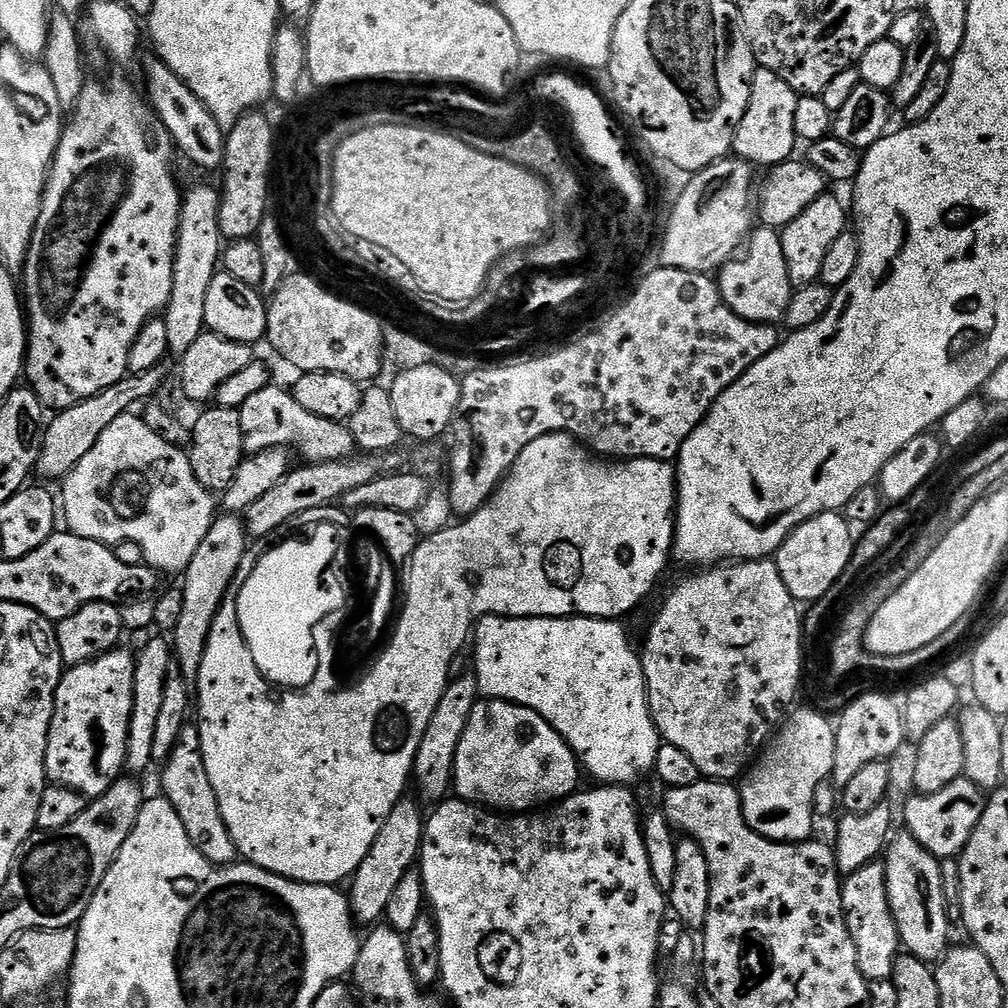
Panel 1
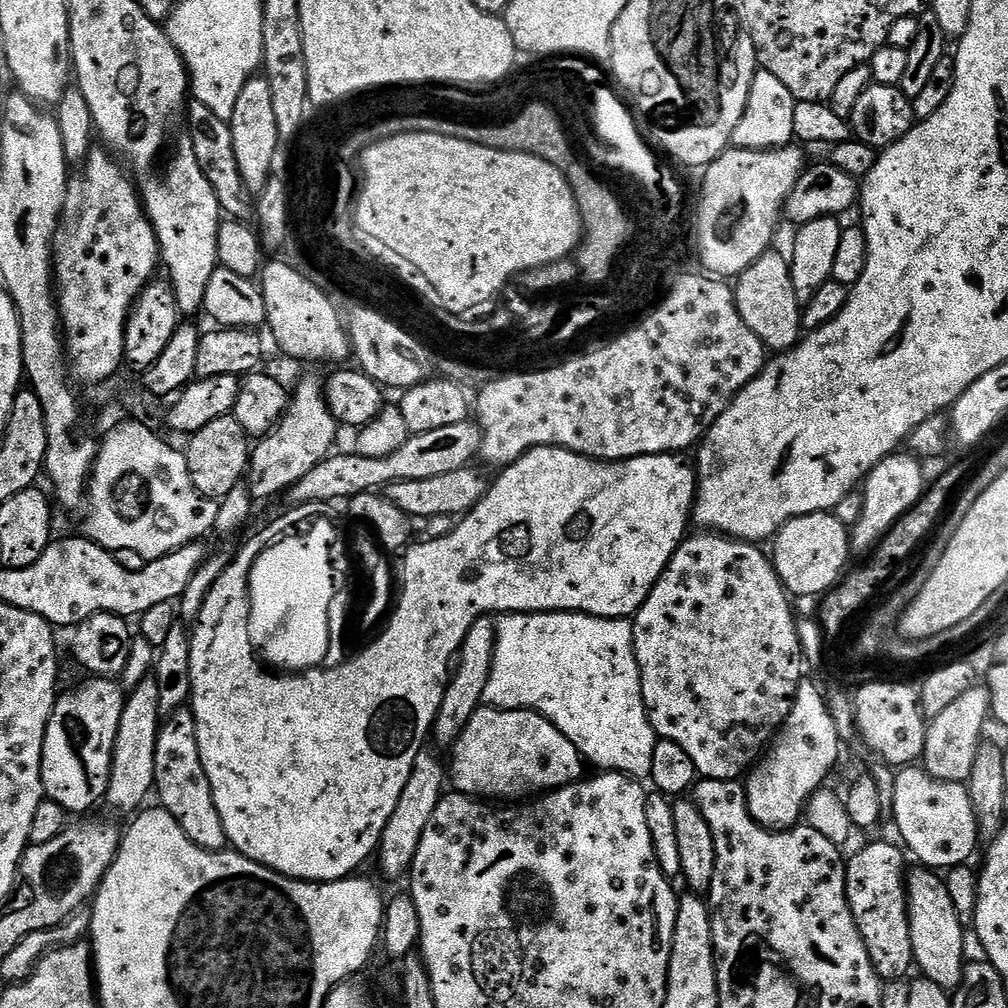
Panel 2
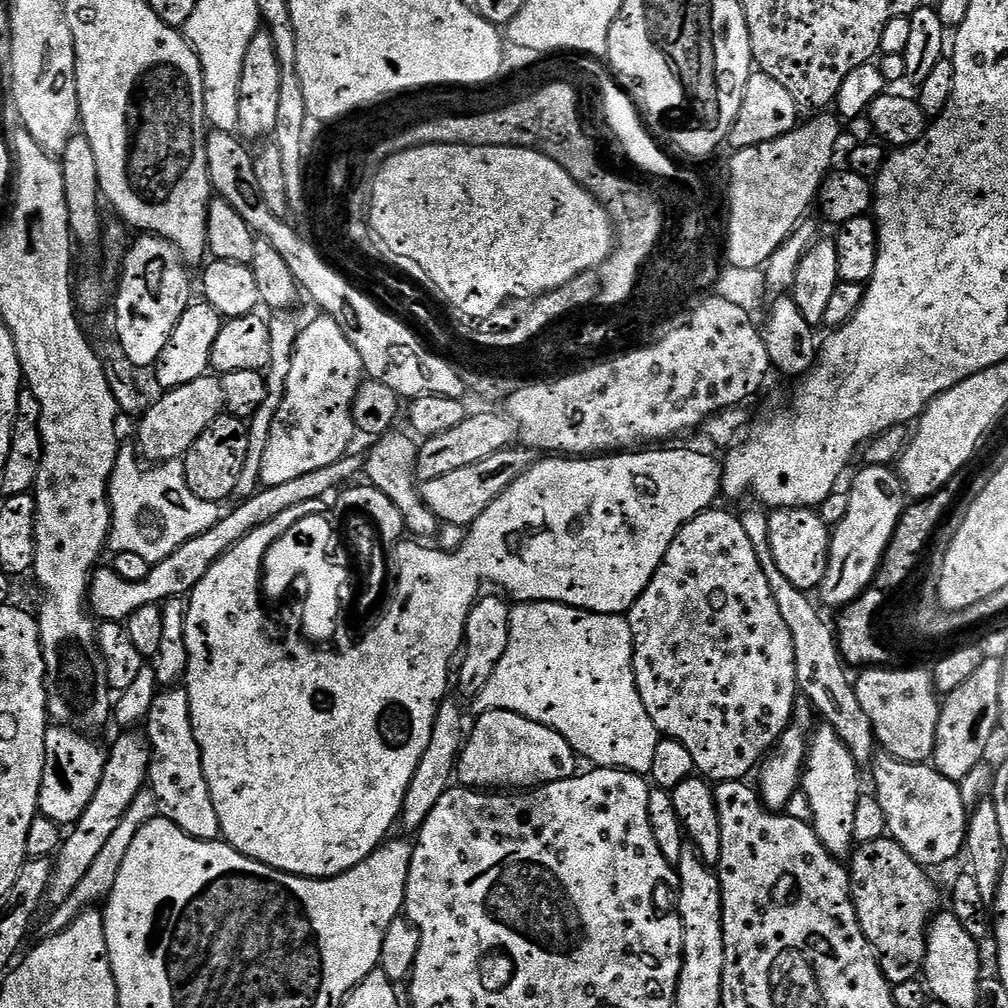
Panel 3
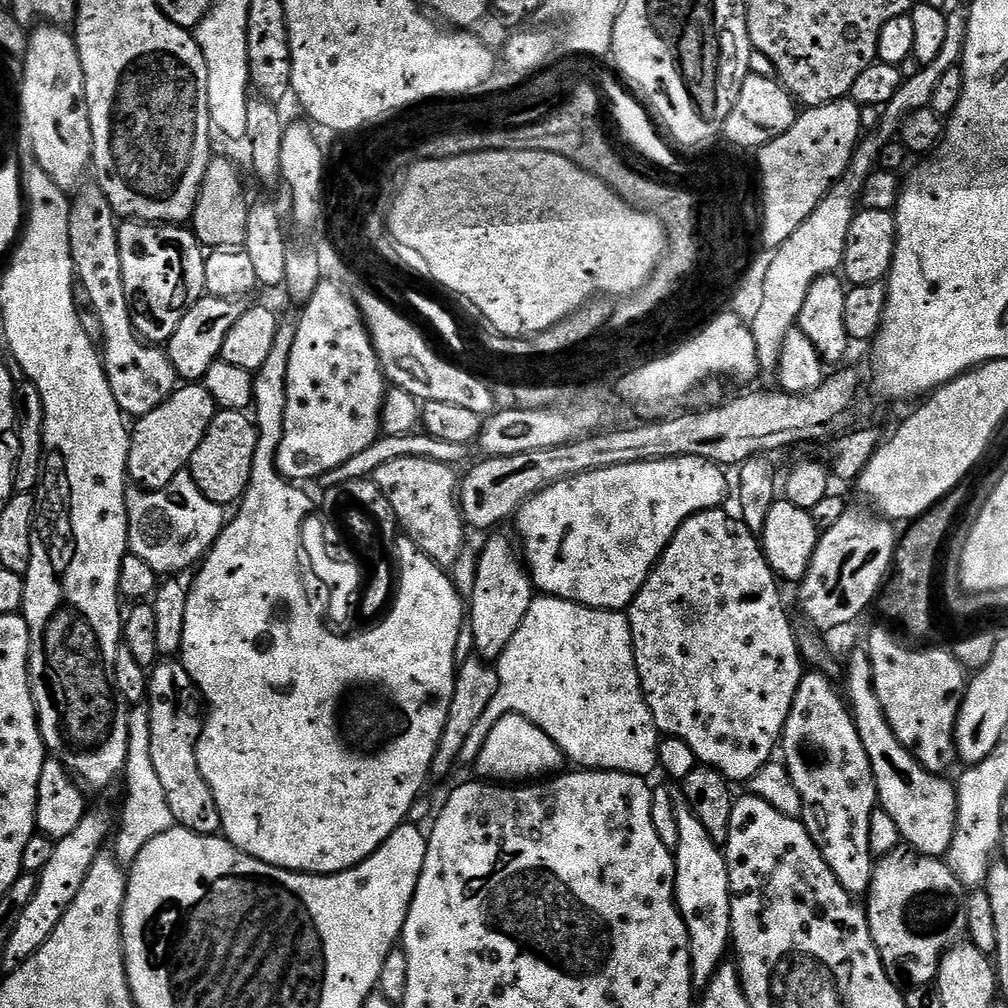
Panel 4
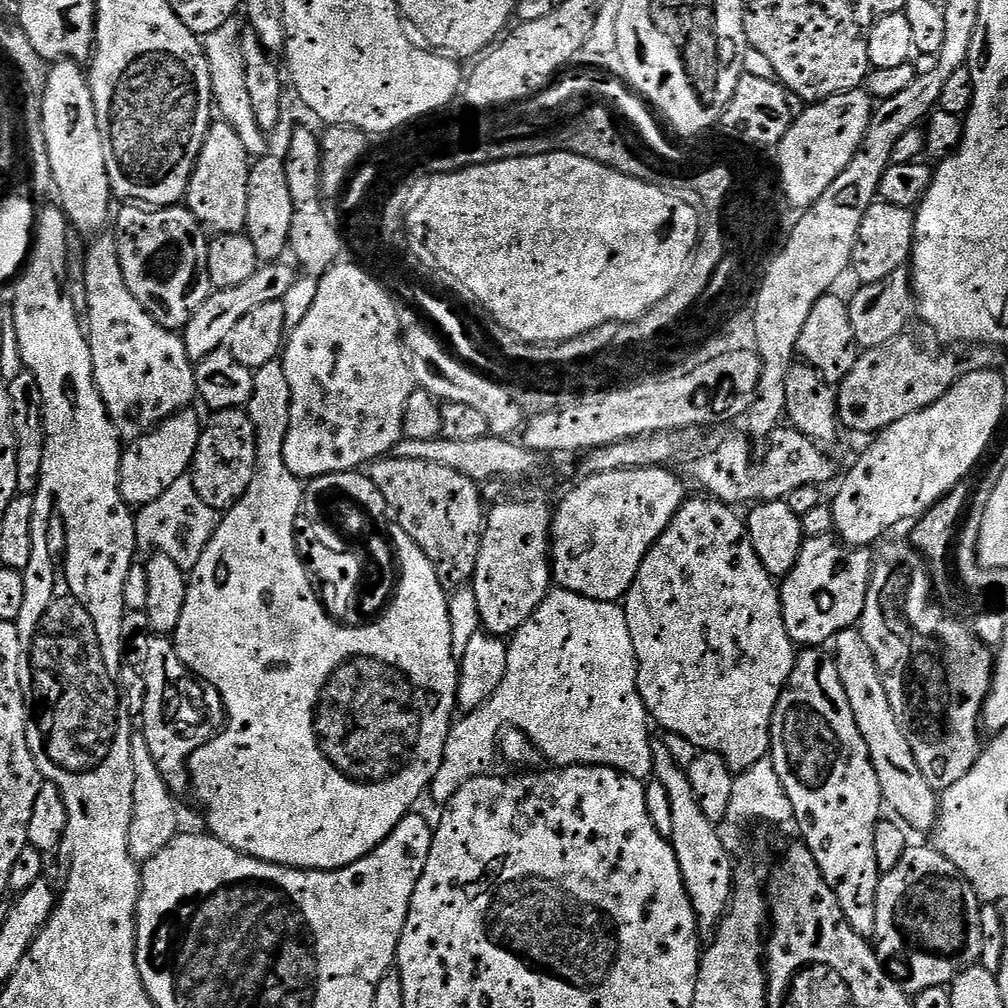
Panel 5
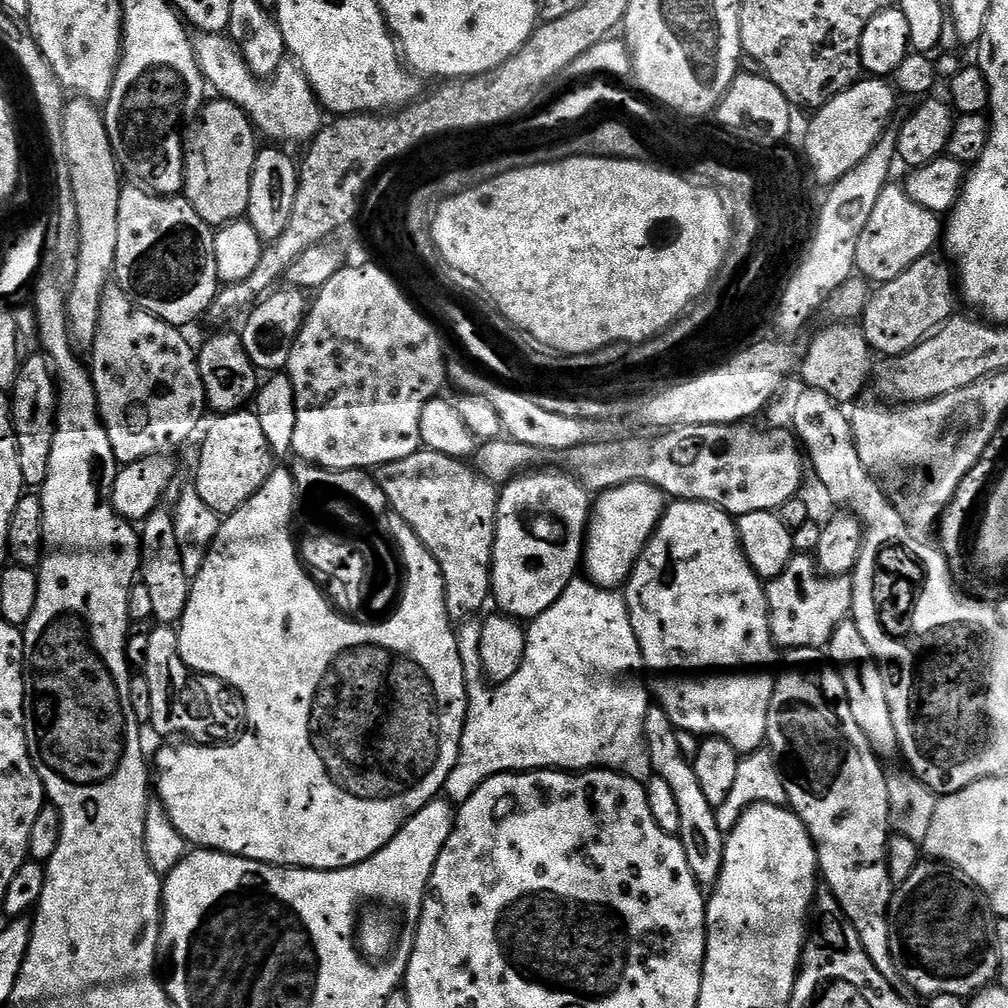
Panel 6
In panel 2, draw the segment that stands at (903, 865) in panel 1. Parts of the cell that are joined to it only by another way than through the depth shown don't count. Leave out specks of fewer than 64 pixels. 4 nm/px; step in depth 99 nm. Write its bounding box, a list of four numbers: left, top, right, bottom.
[906,866,966,990]

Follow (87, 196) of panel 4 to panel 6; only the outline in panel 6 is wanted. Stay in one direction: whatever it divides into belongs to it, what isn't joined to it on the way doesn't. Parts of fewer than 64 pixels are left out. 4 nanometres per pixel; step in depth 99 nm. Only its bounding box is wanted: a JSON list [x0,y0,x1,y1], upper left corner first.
[90,282,206,465]

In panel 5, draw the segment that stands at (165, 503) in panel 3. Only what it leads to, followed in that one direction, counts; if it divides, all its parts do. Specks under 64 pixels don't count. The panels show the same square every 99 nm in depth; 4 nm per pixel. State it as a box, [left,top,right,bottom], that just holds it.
[135,475,218,574]

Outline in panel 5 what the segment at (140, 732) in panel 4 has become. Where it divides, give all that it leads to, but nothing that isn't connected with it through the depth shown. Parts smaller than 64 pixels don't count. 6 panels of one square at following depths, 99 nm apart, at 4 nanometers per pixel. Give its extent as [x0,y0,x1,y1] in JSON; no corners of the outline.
[130,738,181,866]

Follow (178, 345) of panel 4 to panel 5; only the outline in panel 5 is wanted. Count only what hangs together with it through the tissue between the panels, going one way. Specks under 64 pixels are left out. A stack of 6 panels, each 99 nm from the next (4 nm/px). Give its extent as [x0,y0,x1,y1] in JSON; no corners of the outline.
[182,263,298,360]

